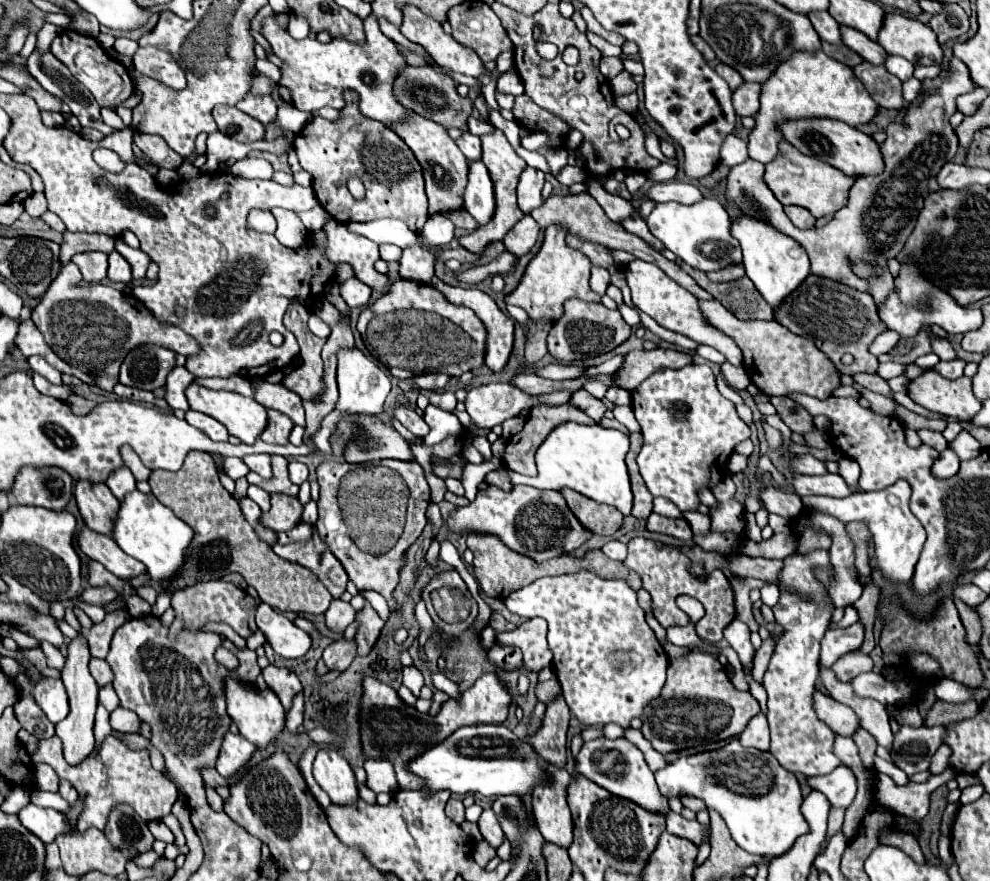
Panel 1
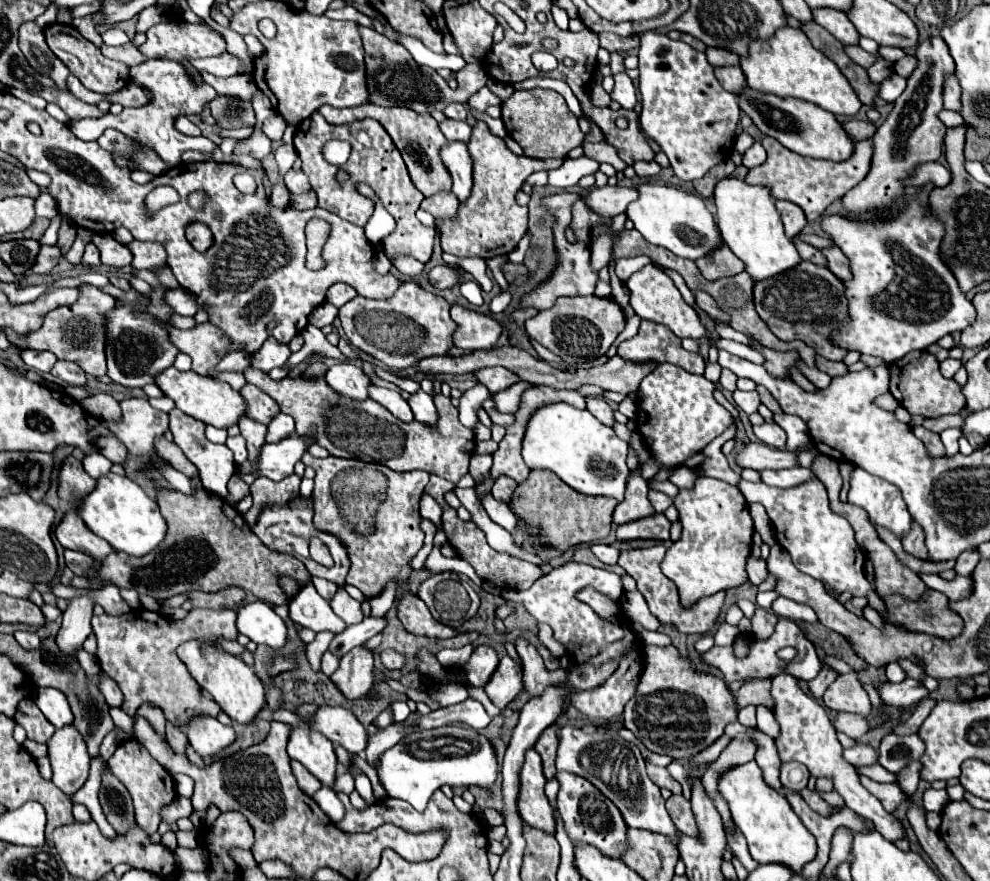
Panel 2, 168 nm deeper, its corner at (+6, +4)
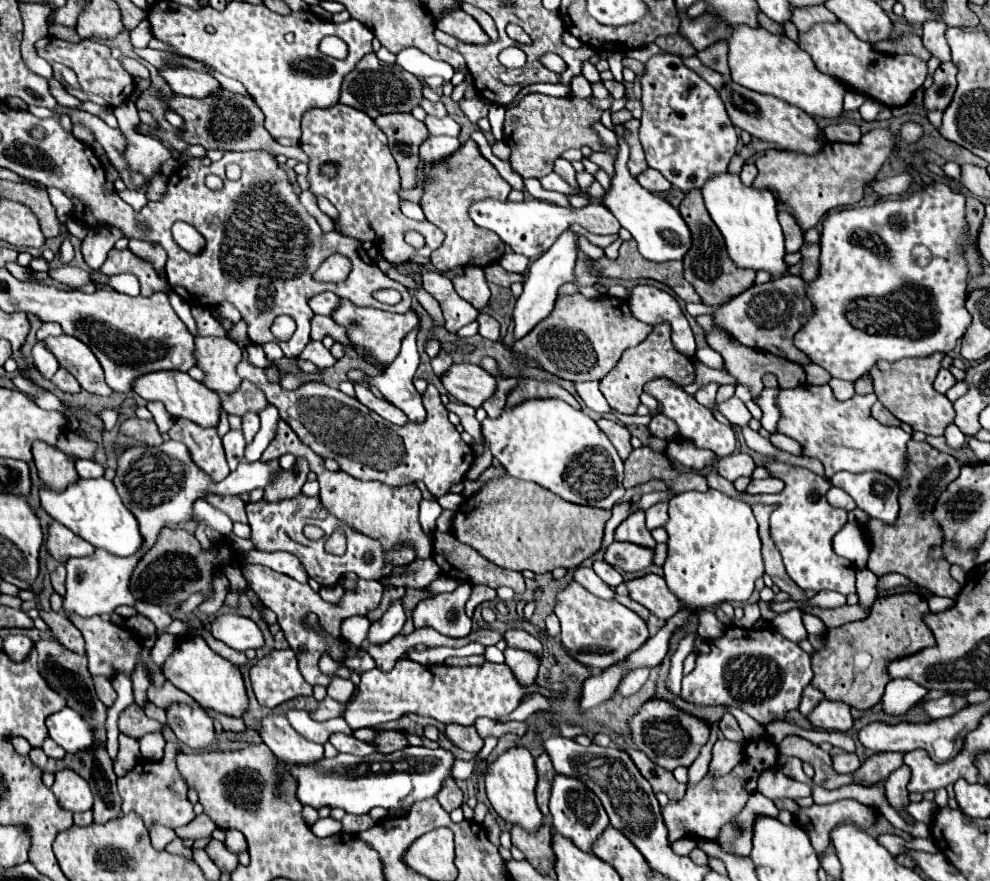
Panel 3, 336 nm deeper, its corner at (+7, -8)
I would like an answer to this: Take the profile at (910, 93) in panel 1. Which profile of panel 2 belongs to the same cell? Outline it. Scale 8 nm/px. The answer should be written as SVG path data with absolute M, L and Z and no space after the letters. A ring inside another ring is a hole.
M890 75L888 79L884 79L884 81L880 83L878 97L884 99L886 103L894 103L904 89L906 89L906 79L902 79L902 77L898 77L898 75Z

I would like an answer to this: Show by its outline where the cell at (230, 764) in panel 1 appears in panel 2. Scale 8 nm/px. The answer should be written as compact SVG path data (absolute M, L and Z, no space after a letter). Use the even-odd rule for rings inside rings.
M196 715L190 719L184 733L200 757L210 757L236 739L232 727L226 727L216 717L208 715Z

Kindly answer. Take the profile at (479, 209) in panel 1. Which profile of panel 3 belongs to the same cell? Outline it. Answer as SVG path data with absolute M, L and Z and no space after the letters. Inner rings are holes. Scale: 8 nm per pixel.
M429 137L425 143L421 143L421 159L425 163L439 163L451 157L455 151L461 149L461 141L453 137Z

